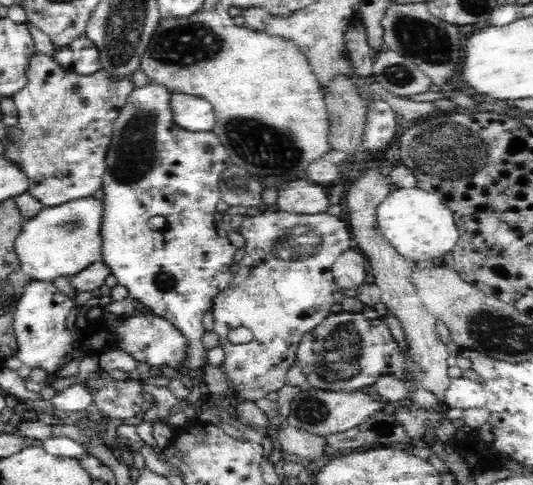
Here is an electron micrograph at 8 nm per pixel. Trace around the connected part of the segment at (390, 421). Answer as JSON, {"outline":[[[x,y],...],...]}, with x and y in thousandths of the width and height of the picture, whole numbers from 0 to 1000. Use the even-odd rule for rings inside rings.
{"outline":[[[720,845],[704,849],[668,882],[634,891],[634,895],[612,895],[608,905],[612,905],[612,915],[636,928],[675,924],[675,920],[685,924],[696,920],[754,922],[760,913],[775,911],[765,903],[758,876],[750,876],[739,866],[735,852],[724,852]]]}

